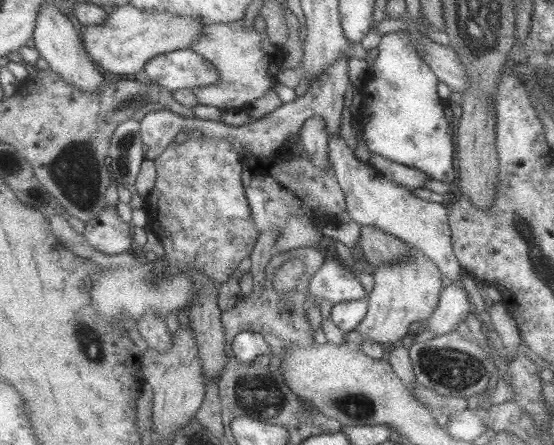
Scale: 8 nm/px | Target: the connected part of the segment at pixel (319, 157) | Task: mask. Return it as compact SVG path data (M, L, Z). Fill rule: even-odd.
M319 117L307 118L299 130L299 139L305 149L305 155L309 157L311 165L315 165L319 171L323 171L329 165L327 137L325 121Z

